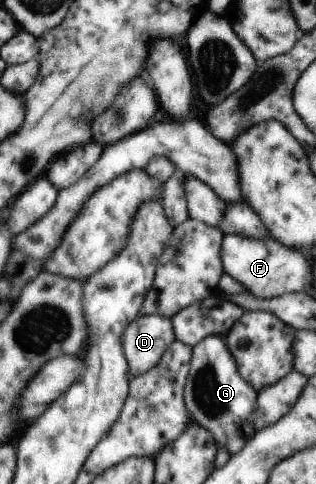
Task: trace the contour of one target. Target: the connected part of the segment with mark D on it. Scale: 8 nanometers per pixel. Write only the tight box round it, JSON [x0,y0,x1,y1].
[121,314,175,377]

